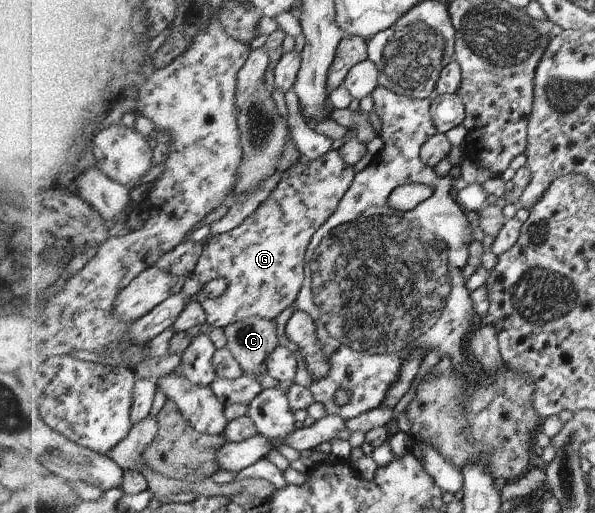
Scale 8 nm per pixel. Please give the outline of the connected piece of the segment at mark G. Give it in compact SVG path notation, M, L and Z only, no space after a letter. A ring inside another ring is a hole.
M338 150L327 151L309 162L301 158L289 170L285 168L273 194L257 212L235 230L225 232L206 244L195 277L203 285L215 278L228 280L228 289L218 298L207 296L205 290L197 294L207 310L208 324L212 328L229 327L251 317L276 320L292 306L309 276L304 271L304 256L311 237L337 210L355 174Z

